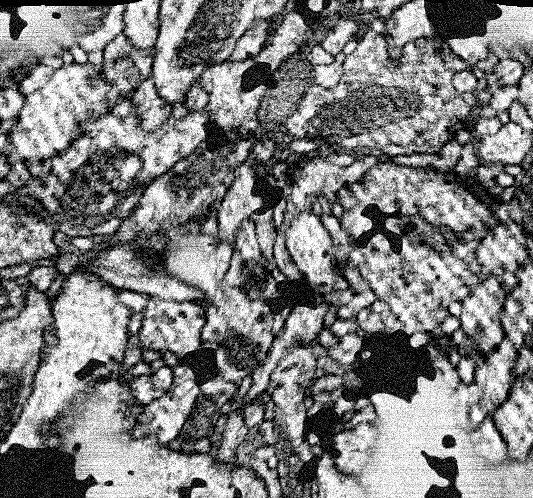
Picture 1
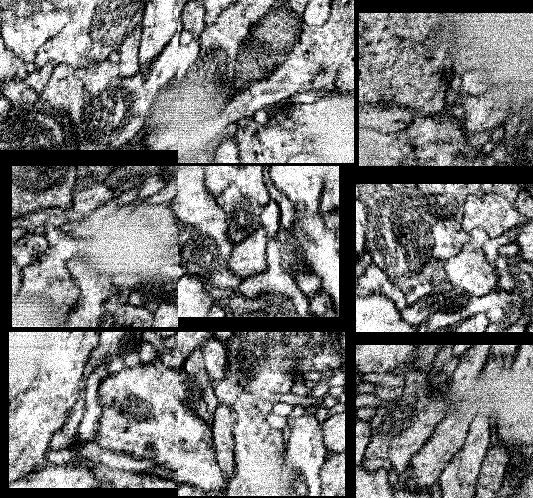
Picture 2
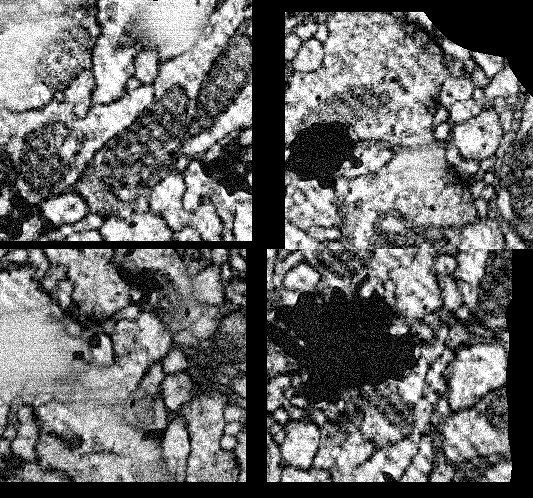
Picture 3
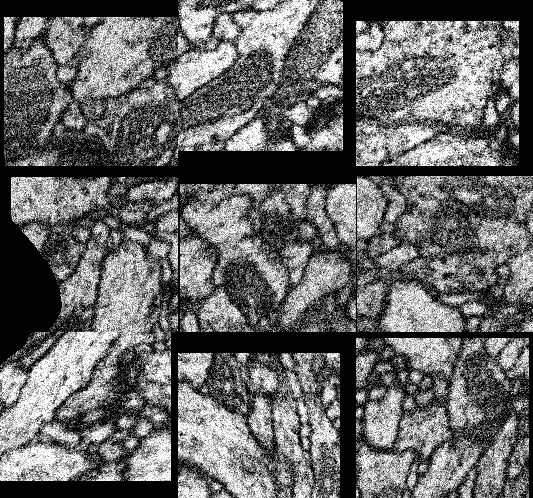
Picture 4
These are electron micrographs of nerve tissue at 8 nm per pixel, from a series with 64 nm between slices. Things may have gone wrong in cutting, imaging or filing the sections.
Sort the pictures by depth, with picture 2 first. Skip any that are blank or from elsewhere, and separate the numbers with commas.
2, 3, 4, 1

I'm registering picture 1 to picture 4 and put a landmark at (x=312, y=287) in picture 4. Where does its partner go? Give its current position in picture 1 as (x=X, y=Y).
(x=293, y=339)

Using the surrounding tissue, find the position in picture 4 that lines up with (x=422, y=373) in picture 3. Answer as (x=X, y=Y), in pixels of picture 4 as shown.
(x=518, y=348)

